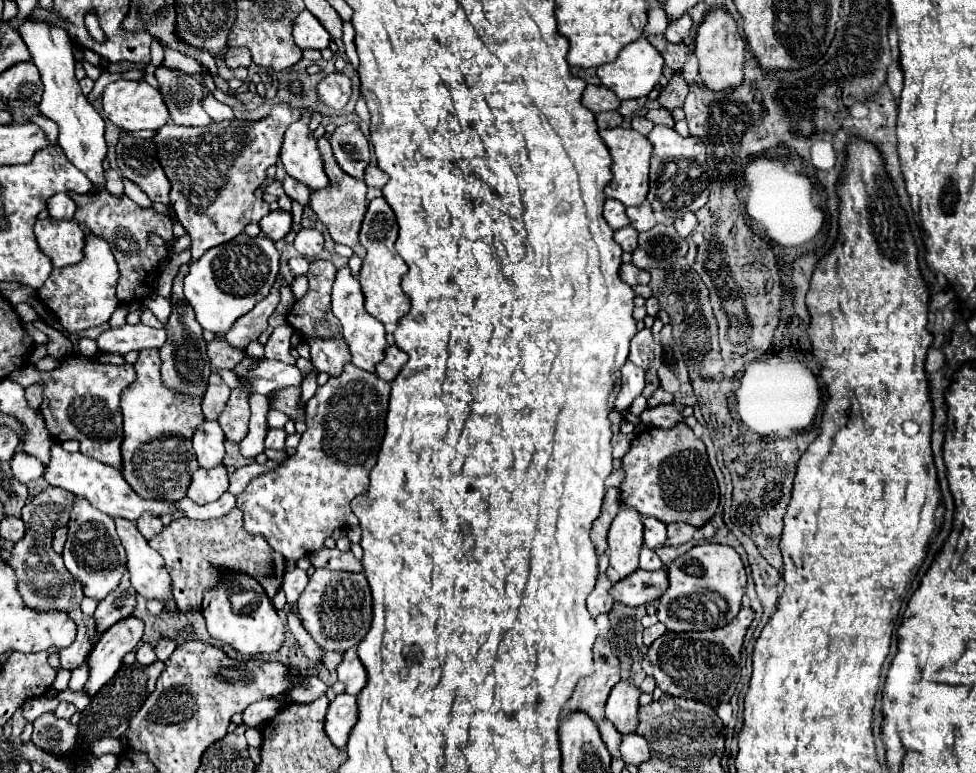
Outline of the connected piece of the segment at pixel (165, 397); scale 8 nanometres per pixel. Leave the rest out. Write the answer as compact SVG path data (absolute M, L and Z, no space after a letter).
M143 349L135 363L137 379L121 393L123 413L123 477L143 499L179 501L185 497L197 459L193 455L193 433L205 421L201 397L187 397L169 391L161 383L159 349Z

